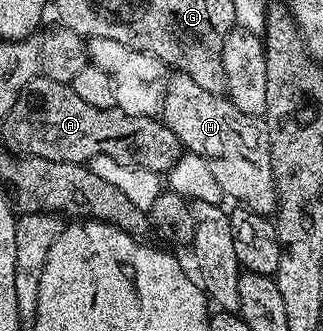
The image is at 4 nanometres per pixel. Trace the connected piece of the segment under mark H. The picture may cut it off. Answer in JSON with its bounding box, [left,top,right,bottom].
[162,72,276,216]

